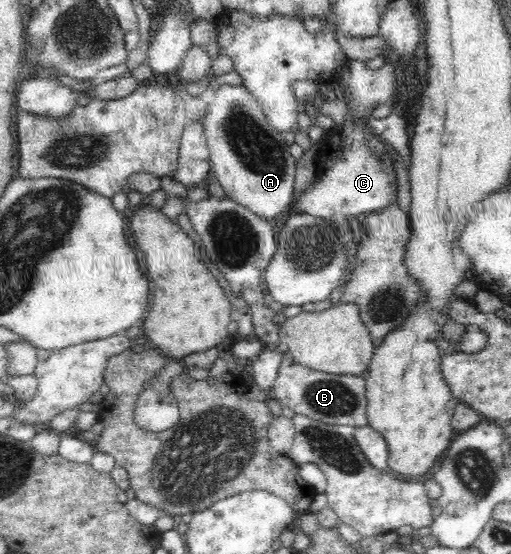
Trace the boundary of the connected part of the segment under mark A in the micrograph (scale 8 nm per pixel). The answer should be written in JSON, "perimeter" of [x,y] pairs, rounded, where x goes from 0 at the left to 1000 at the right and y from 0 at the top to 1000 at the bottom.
{"perimeter":[[[429,153],[419,181],[405,190],[397,236],[411,269],[413,309],[446,361],[534,399],[573,381],[577,283],[566,274],[556,242],[530,229],[505,179],[474,153]]]}

